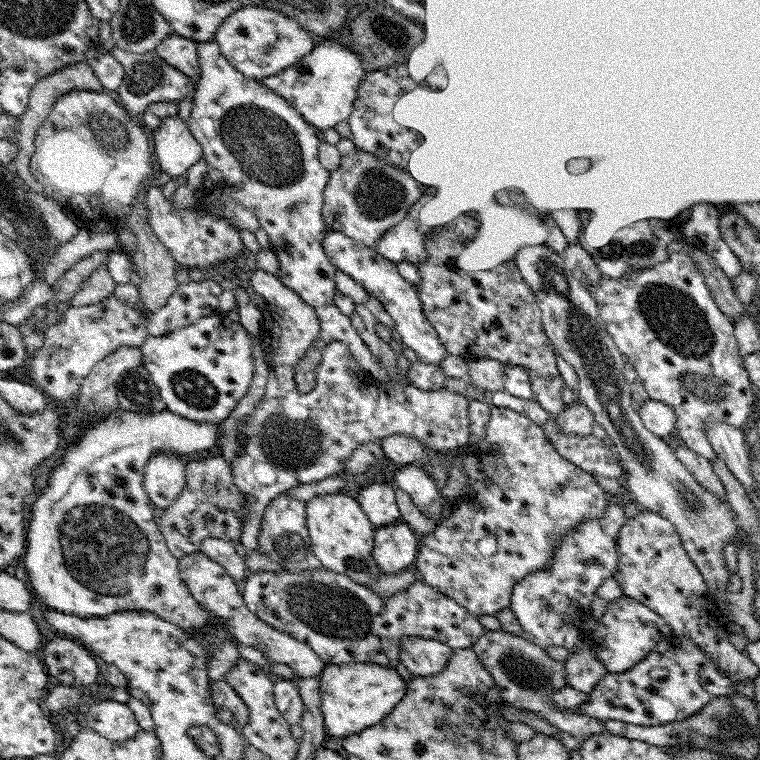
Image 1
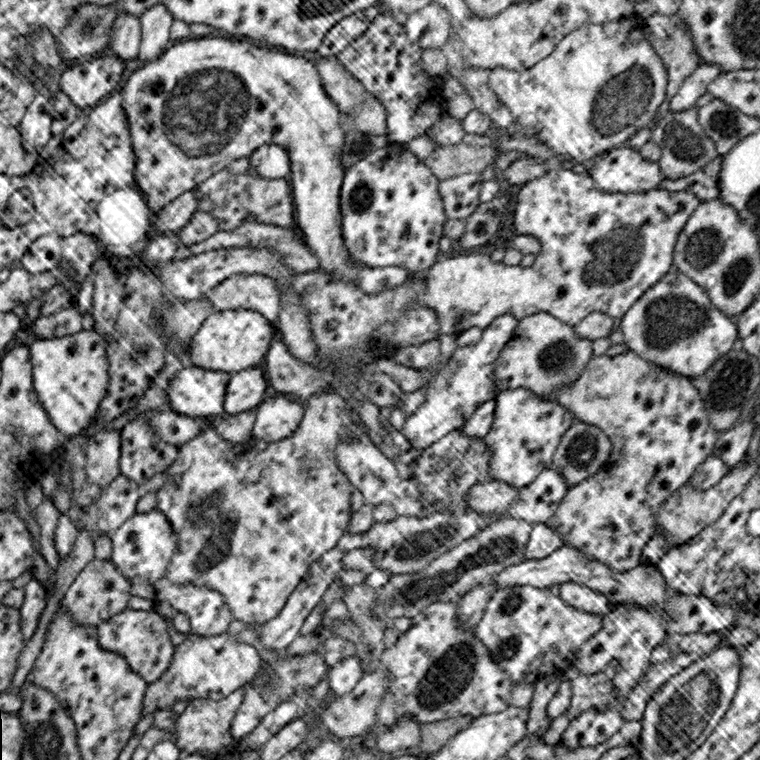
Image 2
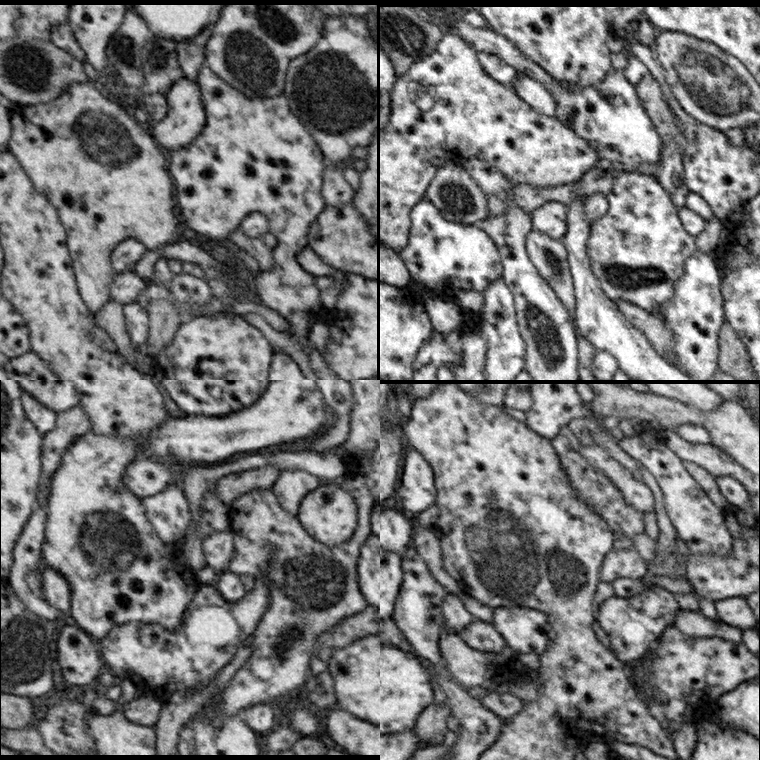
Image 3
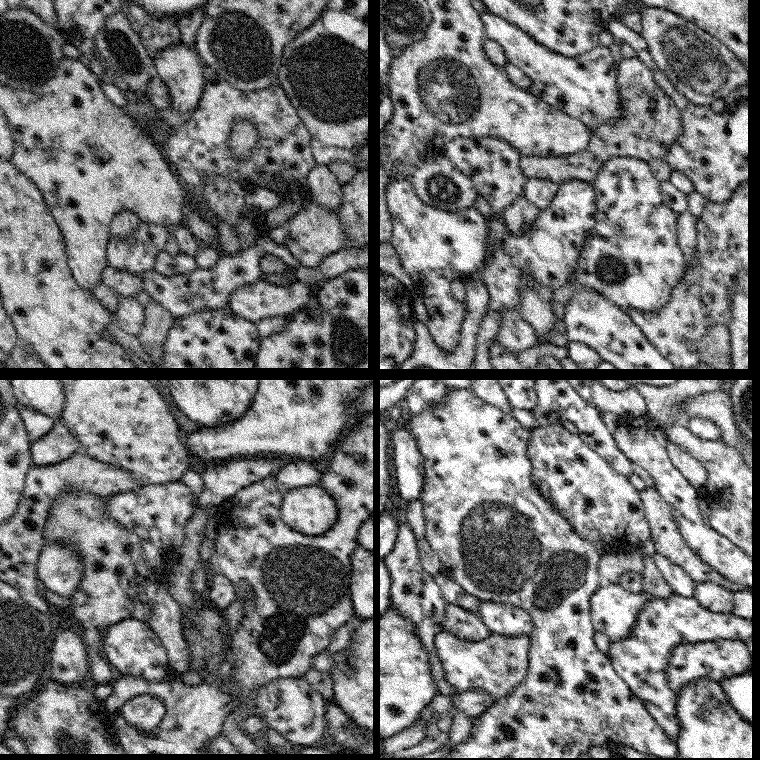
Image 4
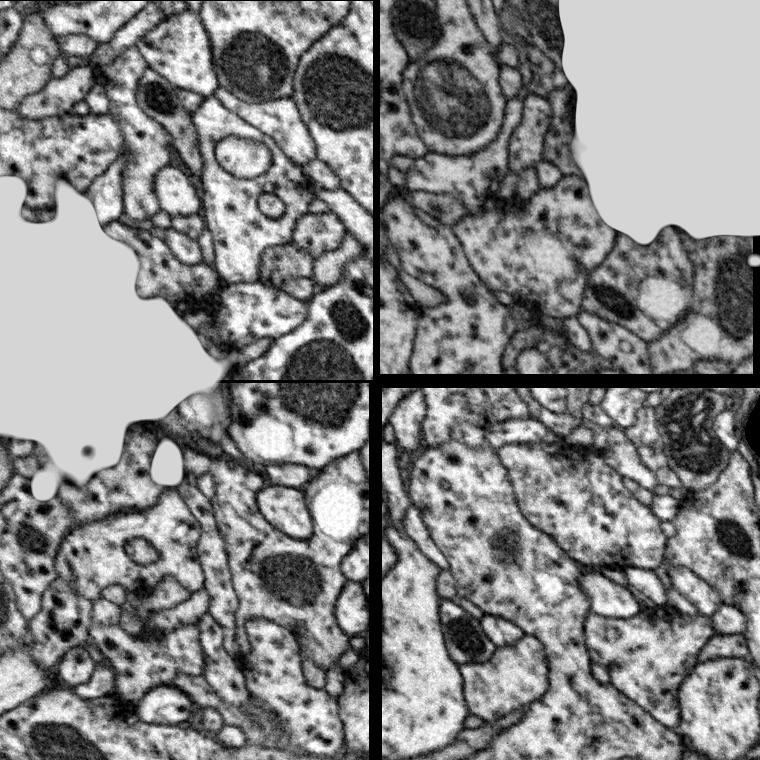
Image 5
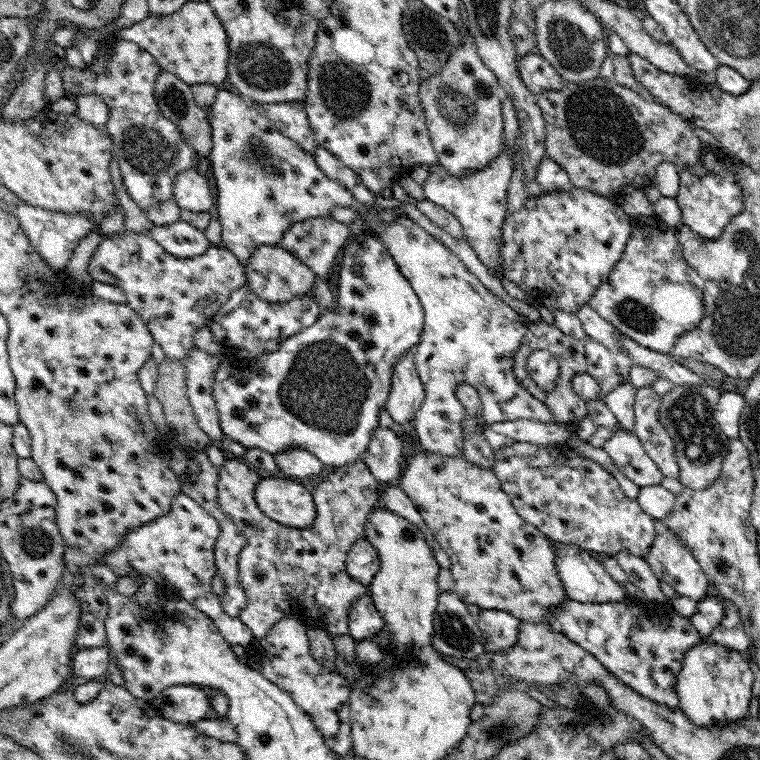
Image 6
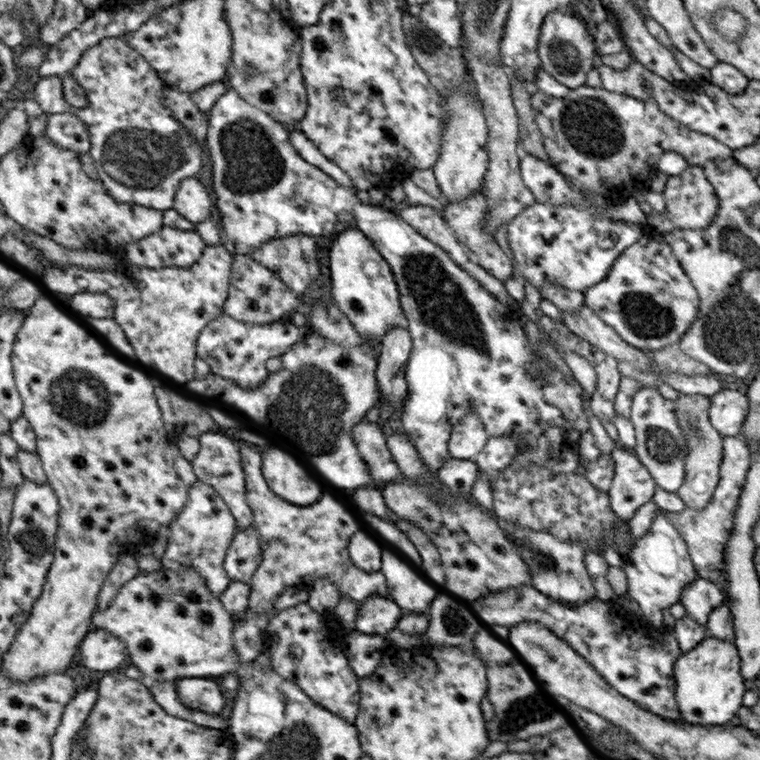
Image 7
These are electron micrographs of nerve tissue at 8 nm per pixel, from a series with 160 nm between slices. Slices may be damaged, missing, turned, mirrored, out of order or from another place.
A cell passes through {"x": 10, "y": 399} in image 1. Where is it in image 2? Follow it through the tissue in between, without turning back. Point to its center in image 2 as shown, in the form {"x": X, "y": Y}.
{"x": 350, "y": 30}

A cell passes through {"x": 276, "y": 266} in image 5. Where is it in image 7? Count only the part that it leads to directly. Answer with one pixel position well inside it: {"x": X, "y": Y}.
{"x": 256, "y": 296}

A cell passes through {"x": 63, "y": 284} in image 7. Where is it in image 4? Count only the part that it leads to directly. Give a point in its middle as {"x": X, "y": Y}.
{"x": 138, "y": 254}

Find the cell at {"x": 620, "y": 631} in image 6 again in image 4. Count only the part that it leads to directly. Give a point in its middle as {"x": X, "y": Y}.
{"x": 642, "y": 660}

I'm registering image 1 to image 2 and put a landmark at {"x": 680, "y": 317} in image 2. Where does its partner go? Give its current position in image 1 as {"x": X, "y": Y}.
{"x": 325, "y": 79}

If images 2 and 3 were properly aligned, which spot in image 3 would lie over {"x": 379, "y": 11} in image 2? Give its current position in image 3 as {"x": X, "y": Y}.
{"x": 8, "y": 377}

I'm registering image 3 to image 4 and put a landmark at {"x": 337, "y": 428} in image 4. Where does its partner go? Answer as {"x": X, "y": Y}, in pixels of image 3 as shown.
{"x": 344, "y": 428}

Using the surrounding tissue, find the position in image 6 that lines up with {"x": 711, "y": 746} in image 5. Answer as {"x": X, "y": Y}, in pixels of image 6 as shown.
{"x": 709, "y": 738}

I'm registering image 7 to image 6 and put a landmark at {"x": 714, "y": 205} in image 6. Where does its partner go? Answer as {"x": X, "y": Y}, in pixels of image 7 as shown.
{"x": 712, "y": 207}

